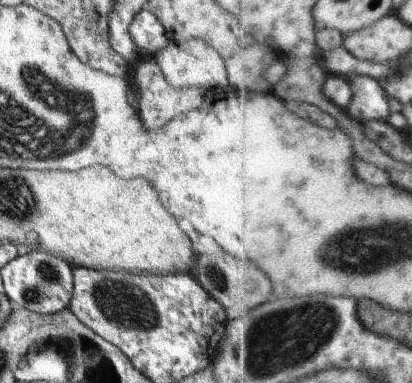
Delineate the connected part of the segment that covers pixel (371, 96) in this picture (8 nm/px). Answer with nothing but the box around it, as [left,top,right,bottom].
[345,75,391,124]

